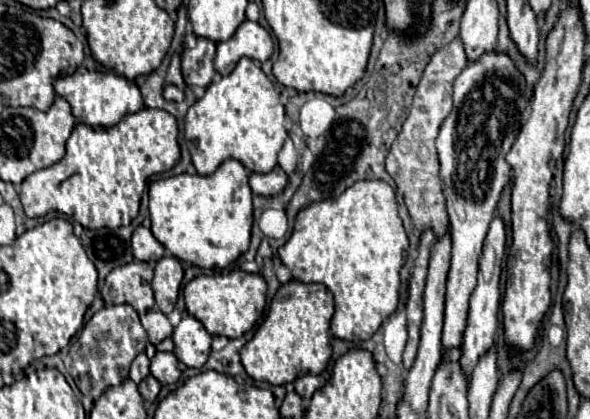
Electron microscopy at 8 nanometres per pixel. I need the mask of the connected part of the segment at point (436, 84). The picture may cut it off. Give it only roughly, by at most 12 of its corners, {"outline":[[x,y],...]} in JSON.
{"outline":[[433,54],[385,160],[421,232],[445,234],[435,138],[465,66]]}

